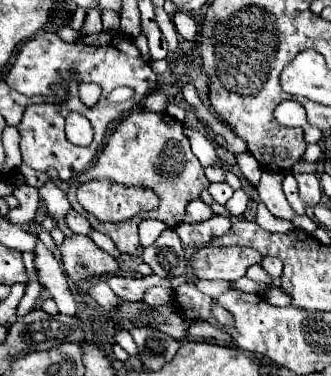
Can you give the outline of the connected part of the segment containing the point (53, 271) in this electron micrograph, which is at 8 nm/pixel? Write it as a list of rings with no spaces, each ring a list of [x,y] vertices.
[[[39,243],[33,253],[37,255],[37,271],[41,273],[41,285],[49,289],[51,297],[59,307],[59,313],[65,313],[65,315],[77,313],[77,301],[69,289],[67,275],[61,263],[55,259],[51,251],[45,249],[43,243]]]

